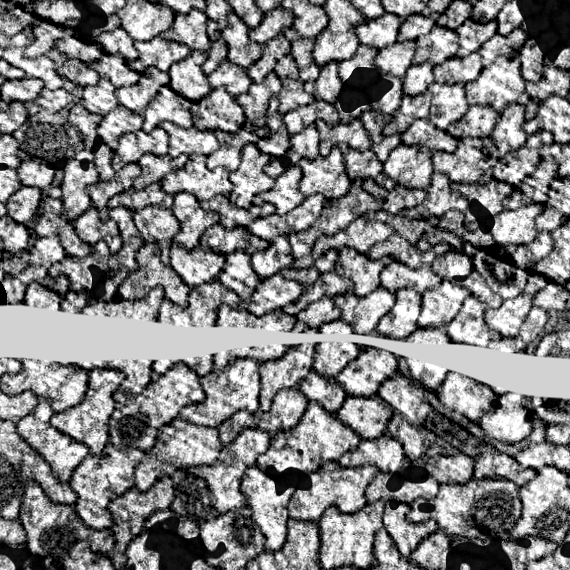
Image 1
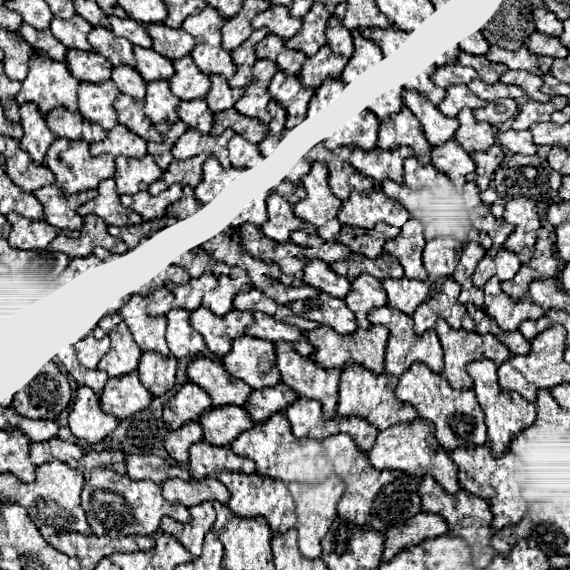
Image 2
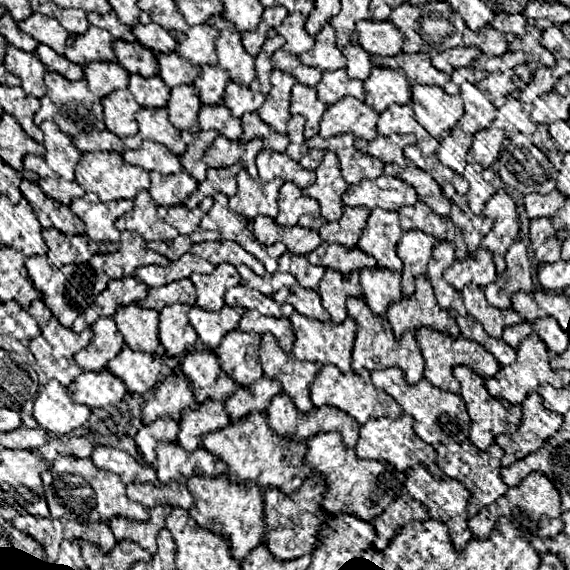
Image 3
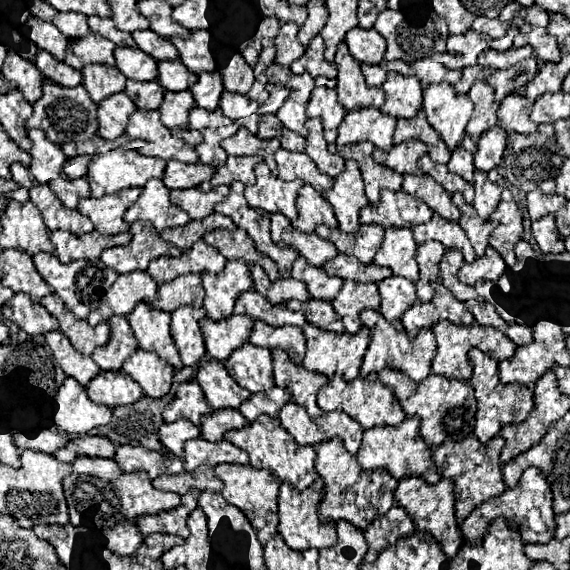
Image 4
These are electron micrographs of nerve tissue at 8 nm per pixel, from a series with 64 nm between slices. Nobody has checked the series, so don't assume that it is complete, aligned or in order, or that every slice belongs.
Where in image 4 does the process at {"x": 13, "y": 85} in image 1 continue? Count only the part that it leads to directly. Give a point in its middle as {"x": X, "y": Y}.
{"x": 552, "y": 107}

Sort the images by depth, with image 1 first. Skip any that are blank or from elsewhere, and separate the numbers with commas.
1, 2, 3, 4

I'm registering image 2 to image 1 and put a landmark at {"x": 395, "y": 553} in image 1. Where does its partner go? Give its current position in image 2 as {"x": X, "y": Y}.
{"x": 203, "y": 551}

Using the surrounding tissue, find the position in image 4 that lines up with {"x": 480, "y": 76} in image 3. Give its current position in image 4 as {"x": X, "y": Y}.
{"x": 487, "y": 72}

